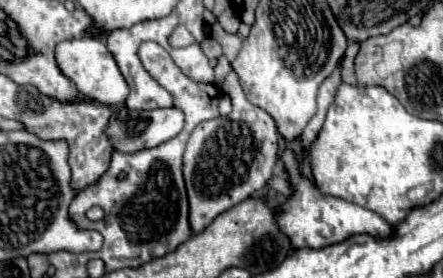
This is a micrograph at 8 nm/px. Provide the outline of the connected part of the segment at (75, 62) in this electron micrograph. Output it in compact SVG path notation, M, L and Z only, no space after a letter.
M81 37L81 39L67 39L63 43L59 43L59 47L55 49L55 57L57 63L61 67L61 71L75 81L75 85L79 87L79 91L89 97L95 99L103 105L123 105L127 95L129 95L129 85L123 79L113 55L109 53L105 41L95 39L95 37Z

